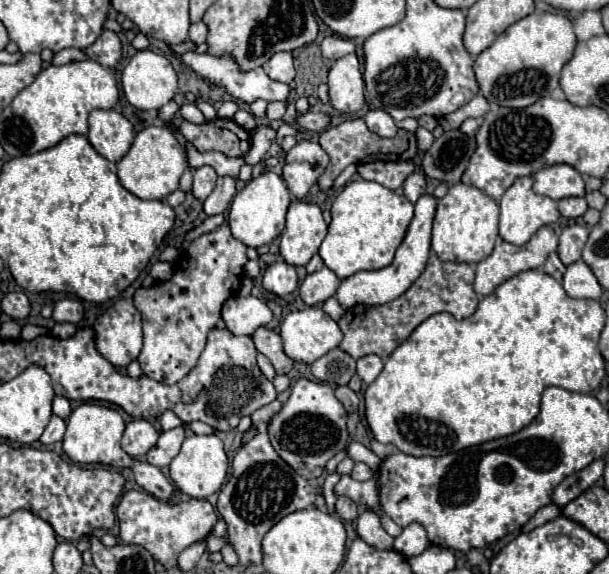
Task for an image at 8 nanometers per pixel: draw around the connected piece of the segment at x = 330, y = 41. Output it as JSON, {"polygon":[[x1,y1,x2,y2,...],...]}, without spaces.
{"polygon":[[327,36,321,42,321,52,323,52,323,58,337,60,345,54,355,52,355,42,349,40,349,38,341,38,341,36]]}

